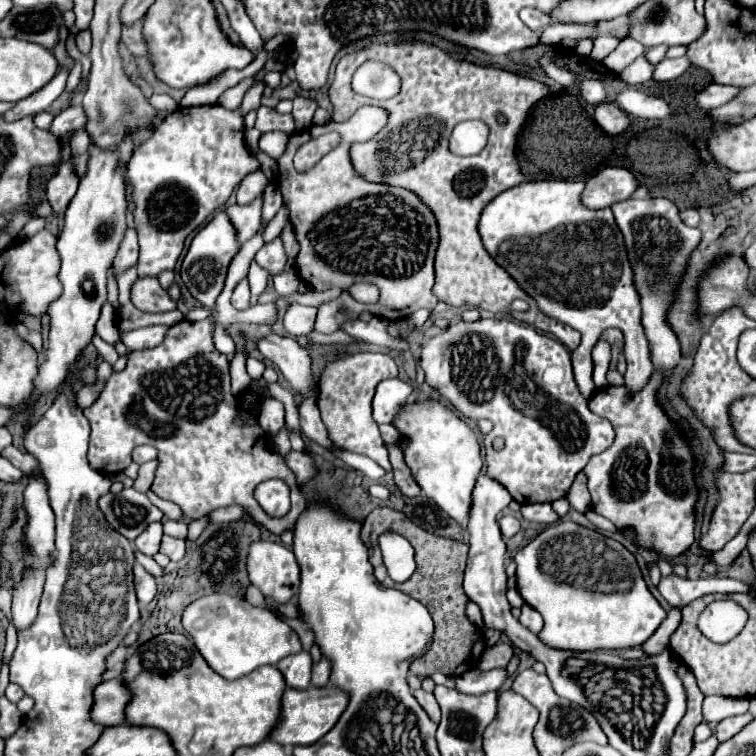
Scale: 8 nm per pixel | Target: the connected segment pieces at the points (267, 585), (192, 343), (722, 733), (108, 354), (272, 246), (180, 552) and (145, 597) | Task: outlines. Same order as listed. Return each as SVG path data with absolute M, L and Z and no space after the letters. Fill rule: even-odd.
M253 542L249 546L247 572L263 596L271 596L277 602L289 602L299 592L299 564L293 550L281 542Z
M181 320L175 326L169 328L165 334L163 344L139 350L129 354L129 362L123 372L111 374L107 380L107 386L99 394L97 402L89 408L85 408L85 418L91 424L91 442L89 442L89 466L101 474L117 474L123 472L131 464L131 452L139 444L151 444L159 450L159 468L153 480L151 490L169 502L175 502L185 518L201 518L207 512L219 508L219 506L231 506L241 504L253 522L267 528L271 534L281 536L287 530L293 530L295 520L305 510L305 496L301 488L297 486L295 474L289 470L285 460L269 450L269 440L259 424L237 424L237 400L231 392L229 382L229 362L221 362L217 352L209 358L209 350L214 350L213 325L209 320L203 322L189 322ZM201 351L207 352L207 362L195 362L195 358L201 356ZM271 478L283 478L291 484L291 510L283 518L271 518L265 516L265 512L259 508L259 504L253 500L253 490L259 482L271 480Z
M741 714L741 716L731 716L731 718L721 720L721 722L717 724L717 730L715 730L719 742L725 742L725 740L733 738L733 736L735 736L741 728L745 728L745 724L749 724L751 720L753 720L751 714Z
M93 336L93 346L97 348L97 352L103 356L103 360L105 362L109 362L109 364L115 364L117 362L117 358L119 358L119 354L115 352L115 348L113 346L107 346L99 336Z
M275 238L273 242L267 242L257 254L255 260L261 268L267 268L271 274L281 274L287 264L287 254L283 248L281 238Z
M163 536L159 552L165 554L165 556L169 556L173 562L179 562L185 556L185 540L177 540L177 538L171 538L171 536Z
M135 564L133 572L135 572L137 598L139 598L141 604L149 604L155 598L155 594L157 594L157 582L141 564Z

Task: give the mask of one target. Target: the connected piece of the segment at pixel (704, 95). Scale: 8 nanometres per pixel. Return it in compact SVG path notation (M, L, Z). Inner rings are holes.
M709 84L705 86L699 94L697 94L697 106L701 110L711 110L711 108L719 108L723 104L727 104L729 100L733 100L737 94L741 92L741 88L737 86L723 86L723 84Z

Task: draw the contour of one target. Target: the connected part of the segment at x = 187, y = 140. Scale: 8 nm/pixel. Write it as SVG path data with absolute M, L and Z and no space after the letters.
M255 84L253 88L247 90L243 104L239 110L231 112L225 110L223 106L197 106L197 108L177 108L173 114L169 114L155 130L153 138L147 140L141 148L135 150L133 158L129 160L129 180L133 184L133 200L137 204L133 216L137 224L137 234L139 234L139 264L137 272L139 276L153 276L157 278L159 272L163 270L173 270L179 254L183 250L183 242L193 232L197 226L201 226L215 210L225 206L229 200L233 188L253 170L259 168L257 158L245 148L245 128L243 128L243 116L261 106L261 96L263 96L263 84Z

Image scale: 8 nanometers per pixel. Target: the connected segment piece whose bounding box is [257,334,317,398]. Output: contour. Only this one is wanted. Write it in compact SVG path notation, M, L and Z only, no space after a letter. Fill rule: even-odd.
M269 334L257 342L257 350L283 372L283 376L301 394L301 398L317 396L309 352L301 348L293 338Z

